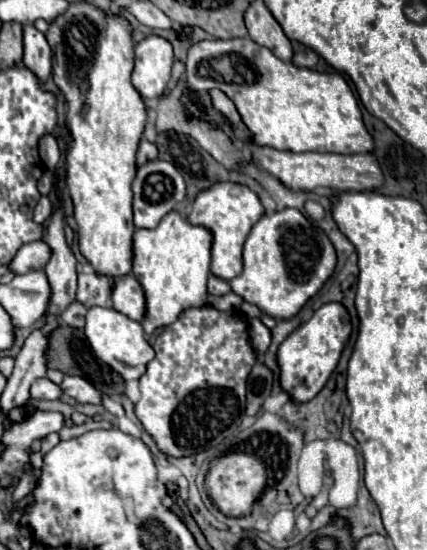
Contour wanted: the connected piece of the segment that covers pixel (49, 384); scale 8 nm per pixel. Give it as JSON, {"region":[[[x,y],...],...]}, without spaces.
{"region":[[[43,377],[31,385],[31,397],[33,399],[51,399],[51,401],[61,399],[61,389],[53,381]]]}

